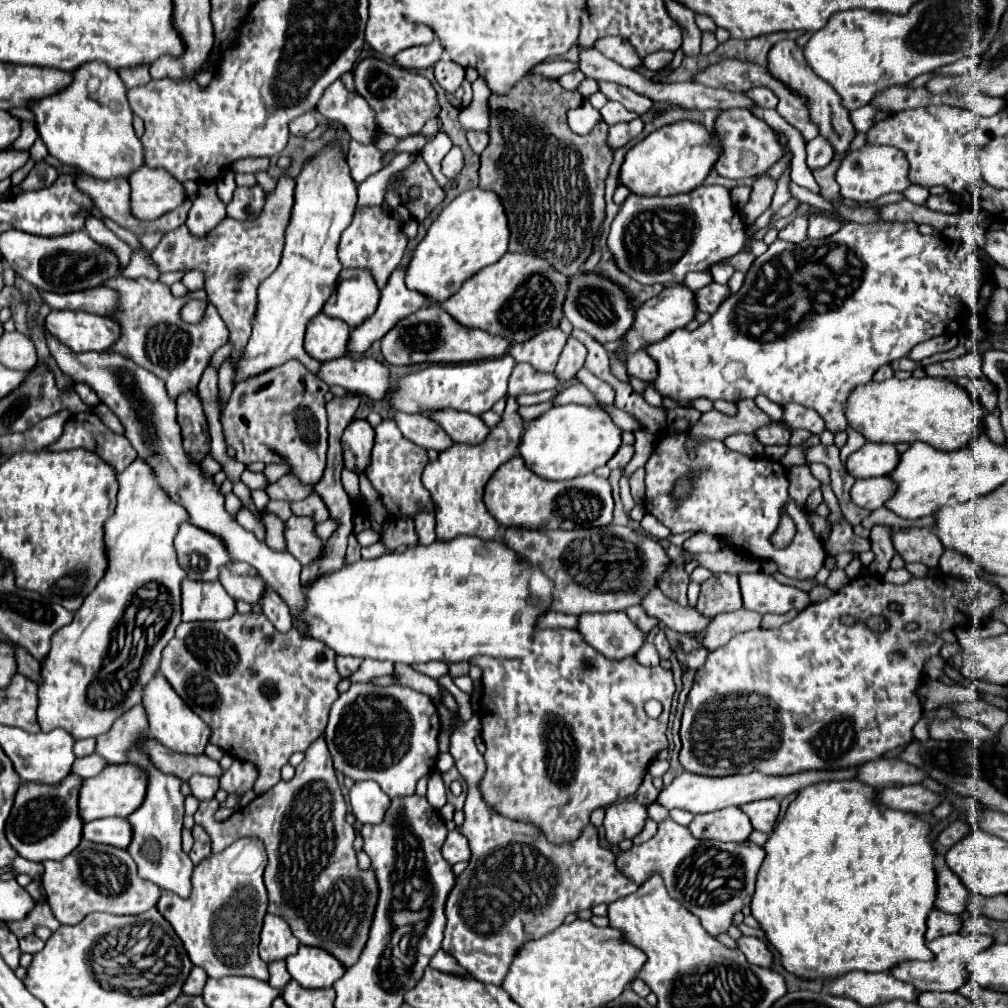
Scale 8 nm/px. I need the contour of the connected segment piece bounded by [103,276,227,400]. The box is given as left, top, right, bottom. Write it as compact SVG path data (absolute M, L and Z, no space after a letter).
M115 276L105 280L103 286L109 286L117 292L117 306L111 314L113 320L121 326L121 336L113 342L107 352L117 352L131 358L137 366L153 372L165 382L167 394L171 400L177 400L183 392L195 392L197 384L207 368L213 352L227 342L227 328L221 322L217 310L205 310L199 324L185 324L179 318L179 308L189 300L207 300L204 289L197 290L183 298L173 296L170 288L148 278L125 278Z

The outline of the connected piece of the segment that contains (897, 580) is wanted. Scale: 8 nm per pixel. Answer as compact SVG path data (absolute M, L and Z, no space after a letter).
M890 568L882 579L886 582L891 582L894 584L904 584L912 580L913 576L905 568L899 570Z

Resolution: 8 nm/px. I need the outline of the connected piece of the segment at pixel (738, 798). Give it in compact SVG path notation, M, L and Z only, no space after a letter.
M841 768L841 770L813 770L813 772L797 772L789 776L767 776L761 772L749 772L749 774L735 774L735 776L723 776L723 778L713 778L713 776L701 776L701 774L691 774L683 772L677 776L667 788L659 792L659 802L671 810L671 808L683 808L689 810L691 814L705 814L705 812L715 812L727 806L743 806L747 802L755 800L767 800L767 798L785 798L793 792L801 792L805 786L821 780L851 780L857 776L857 768Z

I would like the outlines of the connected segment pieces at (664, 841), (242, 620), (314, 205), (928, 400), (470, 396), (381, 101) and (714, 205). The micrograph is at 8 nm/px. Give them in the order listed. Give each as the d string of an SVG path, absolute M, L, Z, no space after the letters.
M665 818L663 822L659 822L657 834L651 840L619 852L617 868L637 884L643 884L651 872L661 872L669 894L689 912L699 916L703 928L711 936L717 936L727 932L733 922L733 914L751 902L755 876L763 858L765 850L749 840L739 844L699 840L687 826Z
M251 612L251 614L235 614L229 620L221 620L221 622L181 622L177 626L177 632L175 632L173 640L163 650L163 658L161 658L159 670L169 680L173 690L189 704L189 708L193 712L197 712L197 716L201 716L201 720L211 728L211 738L209 738L211 744L219 746L221 750L225 750L229 756L235 756L237 760L253 762L255 766L259 766L261 776L257 778L257 782L253 786L253 790L257 794L267 792L269 788L273 788L281 780L279 778L279 770L281 770L281 766L287 764L287 760L289 760L289 756L293 752L305 752L323 734L325 724L327 724L327 716L329 716L329 710L331 710L331 704L339 696L337 682L341 680L341 676L337 674L337 668L335 668L335 652L329 646L321 644L319 640L303 636L295 628L291 628L287 634L281 634L281 632L277 632L273 628L273 624L263 614L255 614L255 612Z
M331 142L323 150L307 158L297 176L295 206L293 206L293 214L291 214L291 220L285 232L283 258L281 258L279 268L259 286L259 306L257 306L257 314L253 320L253 334L243 352L243 358L239 360L237 380L243 380L245 376L253 376L255 372L275 368L277 364L283 364L285 360L293 360L293 358L301 360L313 374L321 370L321 364L303 350L303 336L305 336L307 322L321 312L325 300L333 294L335 282L341 272L341 264L337 258L337 246L339 246L341 232L351 224L355 206L357 206L357 184L353 182L349 174L343 148L337 142Z
M889 378L883 382L869 382L849 396L845 408L849 426L861 432L869 442L897 444L897 442L927 442L935 450L955 452L969 446L985 418L985 410L959 384L943 378Z
M503 354L501 358L483 360L483 362L471 362L471 364L431 364L429 368L405 374L397 390L391 394L391 404L397 410L403 410L403 392L405 392L405 412L417 414L423 410L439 410L439 408L455 408L455 410L467 410L473 414L483 414L491 410L491 406L501 400L507 394L507 382L515 368L515 360L511 354Z
M377 56L359 60L353 68L353 78L357 92L371 104L373 110L377 110L377 122L381 122L381 132L385 134L395 134L399 138L419 134L423 124L439 112L437 94L425 76L413 74Z
M697 186L689 194L677 194L673 198L649 198L629 194L619 214L611 224L607 246L621 272L641 284L681 284L687 272L701 272L719 260L731 258L741 252L745 242L745 224L731 204L729 190L723 186Z

